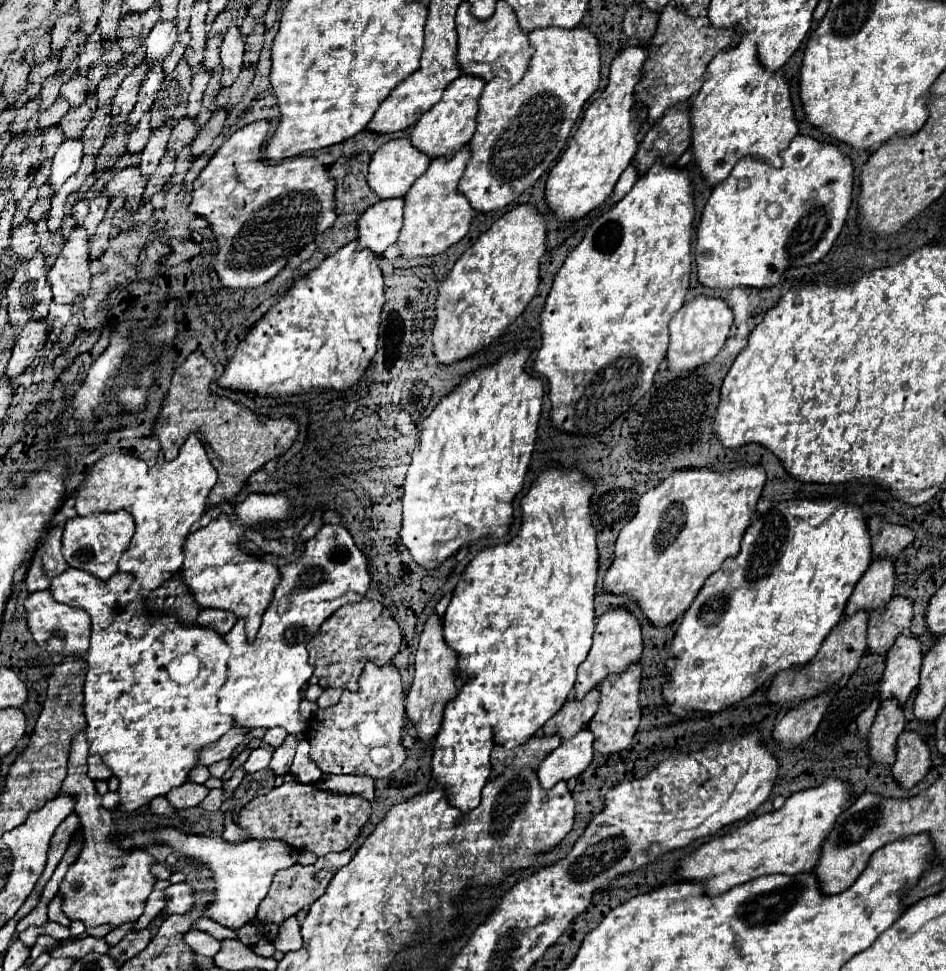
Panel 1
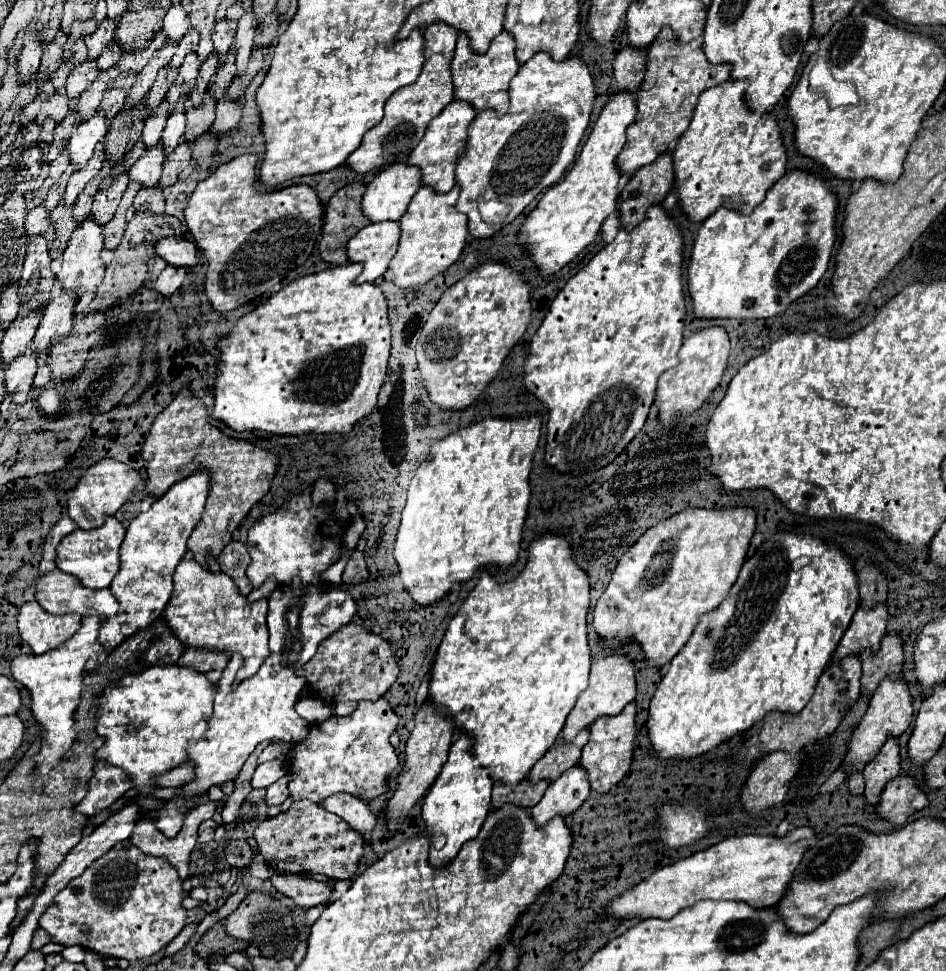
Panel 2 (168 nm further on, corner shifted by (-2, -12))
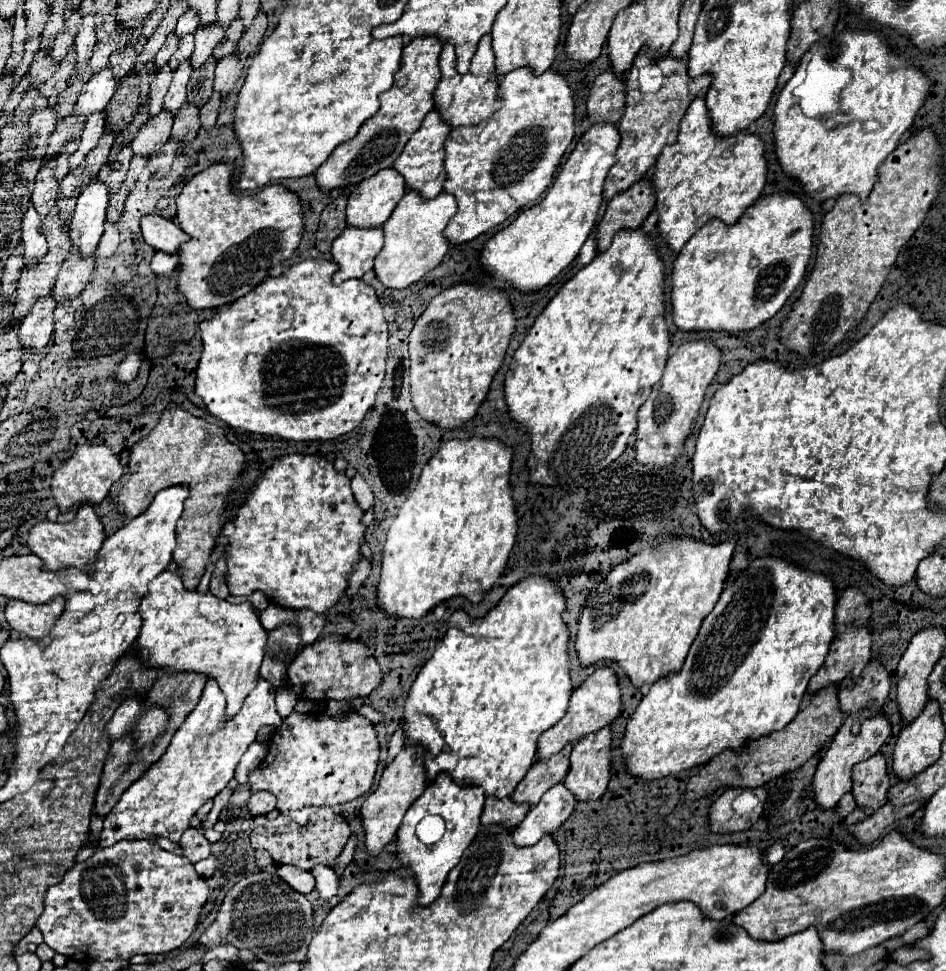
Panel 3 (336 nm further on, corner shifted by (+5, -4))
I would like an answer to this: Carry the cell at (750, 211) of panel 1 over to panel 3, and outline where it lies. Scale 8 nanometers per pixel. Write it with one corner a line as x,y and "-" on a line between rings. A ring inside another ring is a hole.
776,192
760,196
736,224
724,224
718,218
708,220
680,250
672,268
672,318
684,330
752,330
770,320
804,280
812,256
814,216
800,196

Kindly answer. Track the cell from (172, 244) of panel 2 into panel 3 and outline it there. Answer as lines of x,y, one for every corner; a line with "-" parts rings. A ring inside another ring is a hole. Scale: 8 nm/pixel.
158,214
142,216
140,226
142,226
142,236
144,236
146,244
150,244
154,250
160,250
166,254
178,252
180,244
190,240
188,234
182,228
178,228
178,224
174,220
166,220

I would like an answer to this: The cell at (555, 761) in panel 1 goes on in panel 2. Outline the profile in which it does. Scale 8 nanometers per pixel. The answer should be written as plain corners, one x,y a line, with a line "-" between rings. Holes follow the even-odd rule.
575,766
549,784
543,800
535,808
531,808
531,818
537,826
545,826
555,816
567,818
581,808
587,796
587,772
581,766

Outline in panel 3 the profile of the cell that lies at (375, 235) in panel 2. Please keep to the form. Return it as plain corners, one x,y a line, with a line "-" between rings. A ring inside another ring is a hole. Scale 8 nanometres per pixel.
348,226
332,244
332,258
340,266
334,274
334,284
342,284
348,278
362,278
368,270
372,270
382,244
382,228

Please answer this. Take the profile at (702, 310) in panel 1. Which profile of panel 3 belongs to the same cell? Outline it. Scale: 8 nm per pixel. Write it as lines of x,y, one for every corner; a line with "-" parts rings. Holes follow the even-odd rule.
690,340
676,348
668,358
664,374
658,384
652,386
648,400
638,410
636,428
636,460
640,464
652,464
664,468
672,464
682,452
684,438
690,434
692,422
698,416
708,384
720,366
720,348
712,340

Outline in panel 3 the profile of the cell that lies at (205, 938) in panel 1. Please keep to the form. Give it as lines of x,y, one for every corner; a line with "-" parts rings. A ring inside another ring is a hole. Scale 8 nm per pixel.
314,866
310,872
316,878
318,898
322,902
334,900
334,896
338,894
338,886
340,886
340,878
336,876
336,872
330,866

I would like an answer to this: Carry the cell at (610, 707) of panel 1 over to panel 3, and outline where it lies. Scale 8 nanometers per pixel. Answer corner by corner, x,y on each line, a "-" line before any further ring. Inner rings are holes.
612,728
586,734
574,744
570,770
564,778
566,788
576,800
596,800
606,792
612,762

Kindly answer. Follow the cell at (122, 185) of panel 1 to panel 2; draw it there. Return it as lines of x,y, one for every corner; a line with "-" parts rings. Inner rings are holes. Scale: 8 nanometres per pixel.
155,144
153,148
147,148
145,154
131,166
129,180
137,180
143,186
155,186
161,178
161,164
165,160
163,144

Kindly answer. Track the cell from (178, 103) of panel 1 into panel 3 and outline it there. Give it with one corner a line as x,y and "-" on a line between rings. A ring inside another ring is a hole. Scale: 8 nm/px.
188,34
188,36
184,36
184,38
180,40
178,50
172,54
172,58
170,58
170,62
168,62
168,66
170,66
172,70
176,70
184,60
190,60
190,56
192,56
195,47
194,43
195,39
193,34

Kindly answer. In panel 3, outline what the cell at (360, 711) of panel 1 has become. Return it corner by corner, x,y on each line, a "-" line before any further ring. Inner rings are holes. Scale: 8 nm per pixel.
292,712
290,716
284,718
284,724
276,728
274,736
270,738
268,754
264,762
250,774
248,786
252,788
252,792
256,790
272,792
278,798
276,808
282,814
290,816
298,824
306,824
310,820
314,806
338,806
366,794
374,782
378,760
380,760
380,744
374,724
360,712
346,712
342,718
324,712
310,714

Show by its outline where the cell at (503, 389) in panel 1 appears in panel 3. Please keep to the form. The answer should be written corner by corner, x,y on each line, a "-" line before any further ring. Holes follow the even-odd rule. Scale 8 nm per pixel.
472,436
468,440
446,440
440,444
440,448
434,452
434,456
428,460
428,464
422,468
422,474
418,478
418,484
414,486
414,490
410,492
408,500
400,506
398,516
394,518
388,536
386,536
386,544
382,550
382,576
380,576
380,584
378,584
378,604
390,614
390,616
402,616
402,618
420,618
426,612
430,612
436,604
440,604
442,600
448,600
452,596
466,596
472,602
480,602
482,600
482,592
490,590
498,576
504,572
510,550
514,546
516,540
516,532
518,532
518,516
516,516
516,502
512,498
512,488
510,488
510,462
512,462
512,452
514,448
506,446
504,442
500,442
498,438
482,438
482,436

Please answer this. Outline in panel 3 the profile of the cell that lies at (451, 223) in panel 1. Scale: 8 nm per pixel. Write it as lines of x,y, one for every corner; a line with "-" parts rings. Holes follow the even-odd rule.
408,190
400,204
394,208
384,228
384,248
374,260
374,272
378,280
386,288
406,288
418,282
424,274
434,270
444,254
448,252
448,238
444,236
444,228
448,220
456,214
456,200
448,192
440,192
436,198
426,200
416,190

